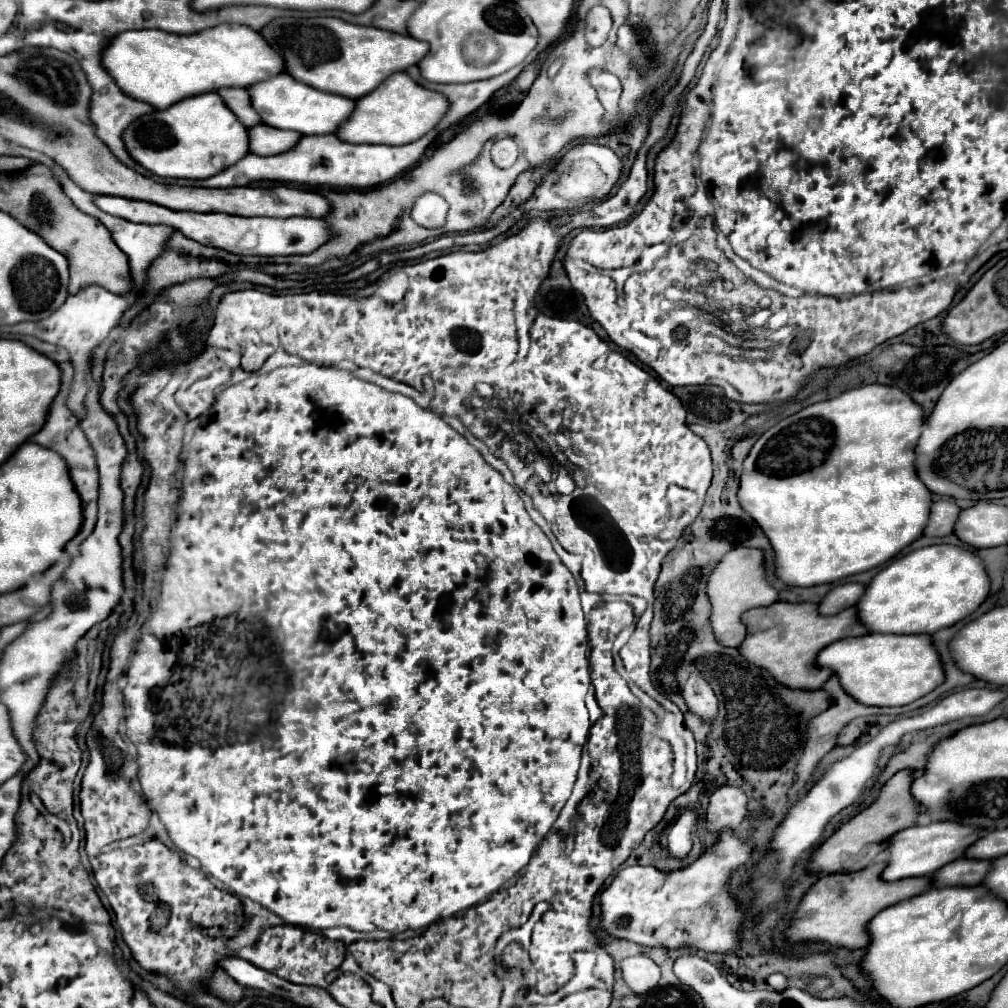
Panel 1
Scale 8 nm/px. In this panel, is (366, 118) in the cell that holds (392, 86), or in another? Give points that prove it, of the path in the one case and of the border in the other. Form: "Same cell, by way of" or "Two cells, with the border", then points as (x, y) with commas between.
Same cell, by way of (384, 106), (379, 117)

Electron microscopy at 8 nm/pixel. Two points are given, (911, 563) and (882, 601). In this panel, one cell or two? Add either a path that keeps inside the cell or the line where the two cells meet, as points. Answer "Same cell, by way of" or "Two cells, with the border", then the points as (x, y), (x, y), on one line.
Same cell, by way of (900, 585)

